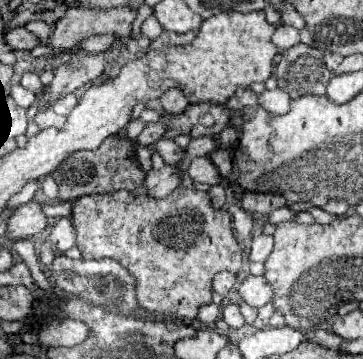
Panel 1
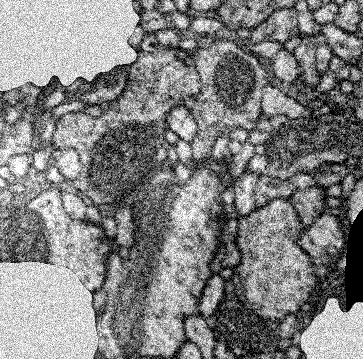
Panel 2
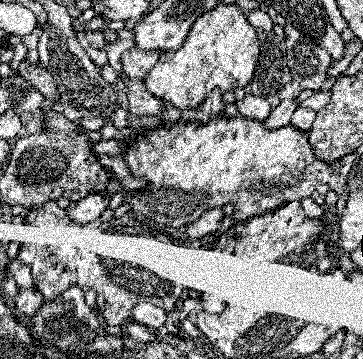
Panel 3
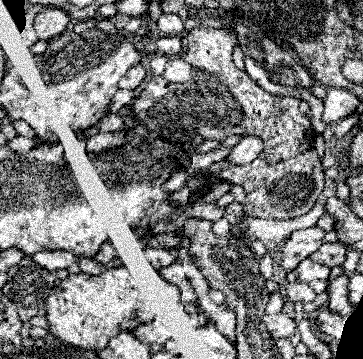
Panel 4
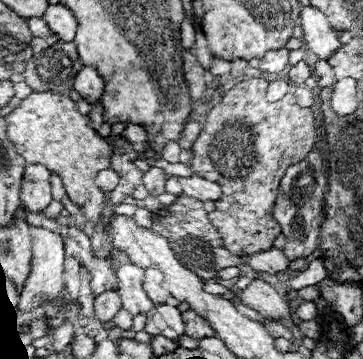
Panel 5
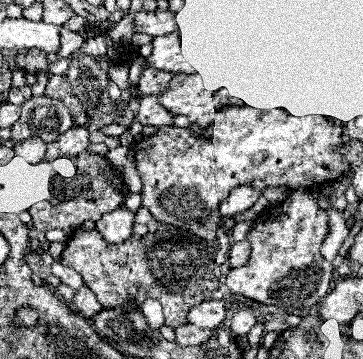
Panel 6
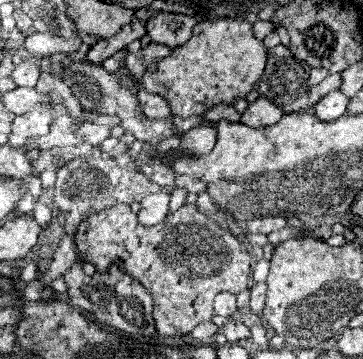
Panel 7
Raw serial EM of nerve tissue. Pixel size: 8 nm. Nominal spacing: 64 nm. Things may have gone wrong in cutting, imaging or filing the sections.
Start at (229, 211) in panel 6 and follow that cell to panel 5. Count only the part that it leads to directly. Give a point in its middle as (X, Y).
(195, 73)

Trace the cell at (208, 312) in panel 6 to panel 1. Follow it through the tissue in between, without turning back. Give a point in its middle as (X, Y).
(224, 281)

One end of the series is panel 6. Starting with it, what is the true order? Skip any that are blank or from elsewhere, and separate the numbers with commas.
6, 3, 2, 4, 7, 5, 1

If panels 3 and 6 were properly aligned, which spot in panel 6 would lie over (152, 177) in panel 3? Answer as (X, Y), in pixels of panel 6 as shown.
(174, 180)

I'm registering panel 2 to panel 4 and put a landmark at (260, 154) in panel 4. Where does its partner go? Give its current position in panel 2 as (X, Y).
(191, 117)

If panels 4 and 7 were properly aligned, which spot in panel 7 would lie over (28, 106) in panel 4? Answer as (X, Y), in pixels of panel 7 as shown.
(341, 264)

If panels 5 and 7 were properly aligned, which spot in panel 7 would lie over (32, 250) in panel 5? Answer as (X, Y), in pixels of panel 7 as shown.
(110, 9)

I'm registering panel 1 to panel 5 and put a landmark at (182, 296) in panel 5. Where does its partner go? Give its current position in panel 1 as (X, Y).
(31, 144)

